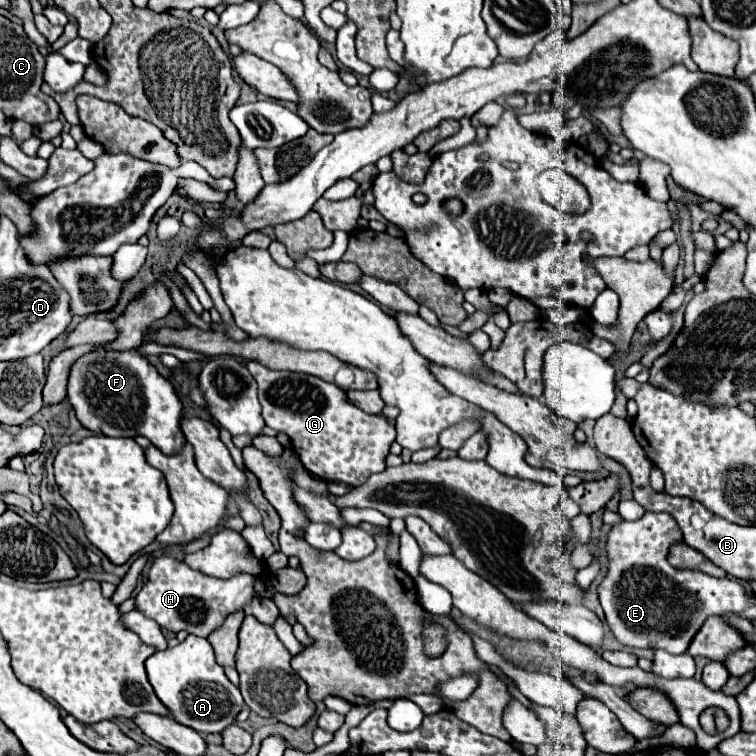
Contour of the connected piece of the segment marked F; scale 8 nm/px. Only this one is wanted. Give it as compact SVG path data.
M95 351L83 355L71 369L67 397L75 409L77 419L83 427L91 429L93 433L103 433L111 437L147 437L157 449L163 453L179 453L185 445L185 437L181 431L181 417L183 417L183 403L177 397L173 385L159 375L159 371L135 351Z

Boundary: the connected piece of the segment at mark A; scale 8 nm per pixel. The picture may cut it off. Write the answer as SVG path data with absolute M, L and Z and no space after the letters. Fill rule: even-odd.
M189 635L177 647L153 653L145 661L145 667L149 683L157 697L171 709L173 719L197 733L221 733L235 721L245 705L239 689L225 677L223 667L215 661L211 643L203 637Z

